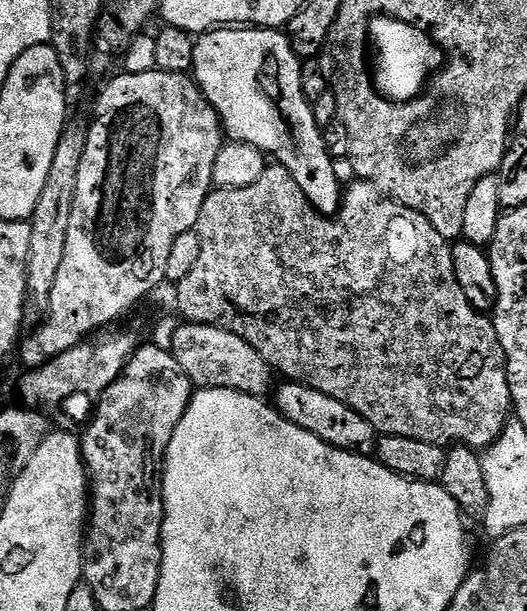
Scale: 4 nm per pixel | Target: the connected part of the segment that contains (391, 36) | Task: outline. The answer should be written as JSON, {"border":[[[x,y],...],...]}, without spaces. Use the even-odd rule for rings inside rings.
{"border":[[[376,18],[370,23],[372,50],[372,77],[378,91],[393,102],[411,102],[428,85],[432,72],[440,66],[440,51],[423,30],[395,18]],[[427,77],[427,78],[426,78]]]}

